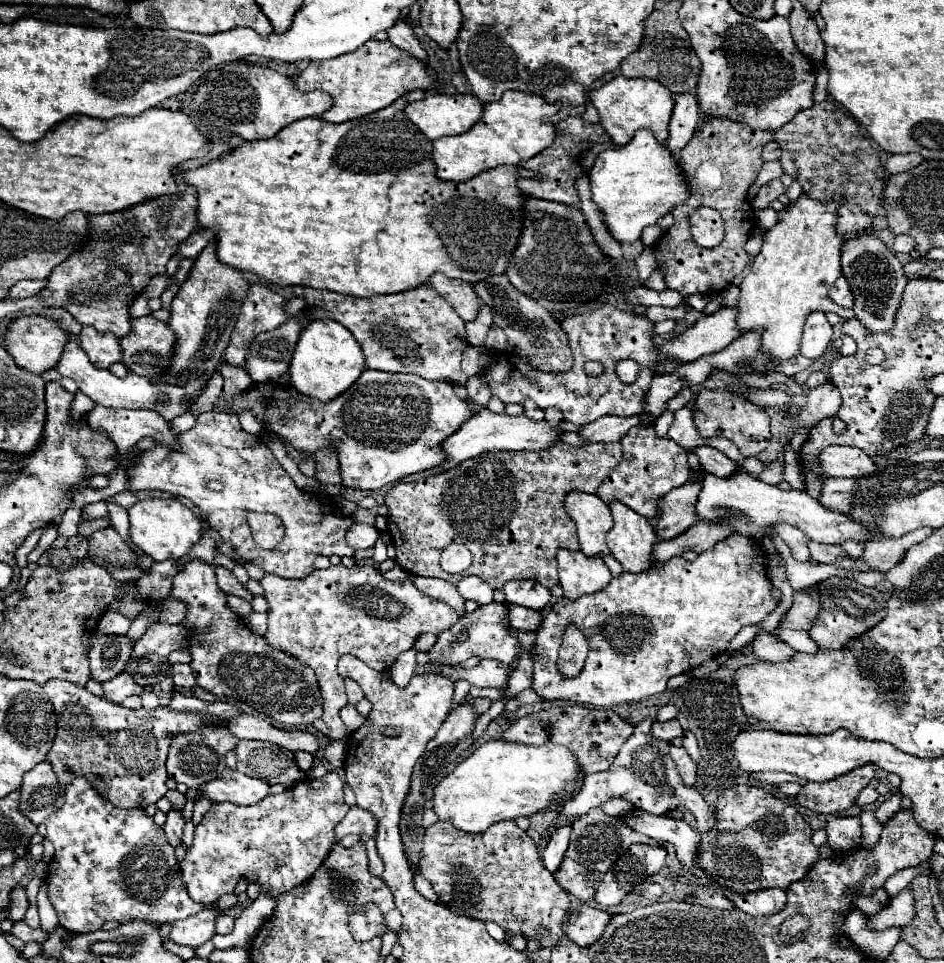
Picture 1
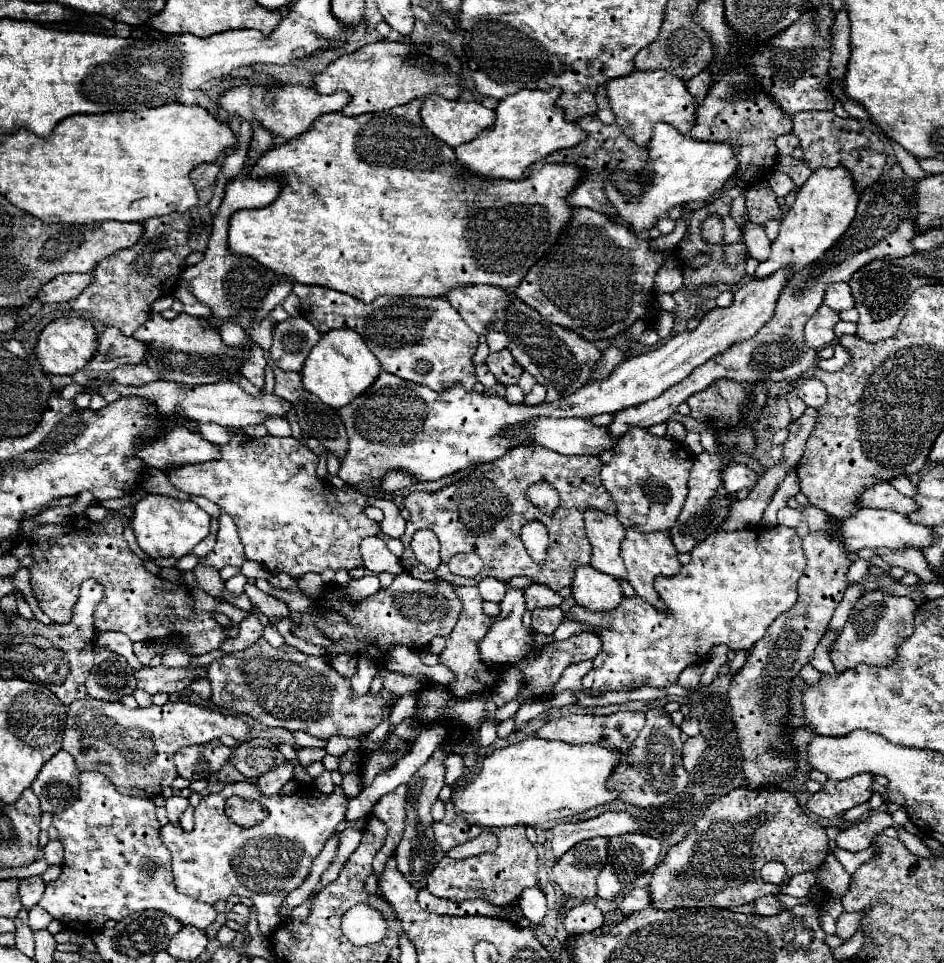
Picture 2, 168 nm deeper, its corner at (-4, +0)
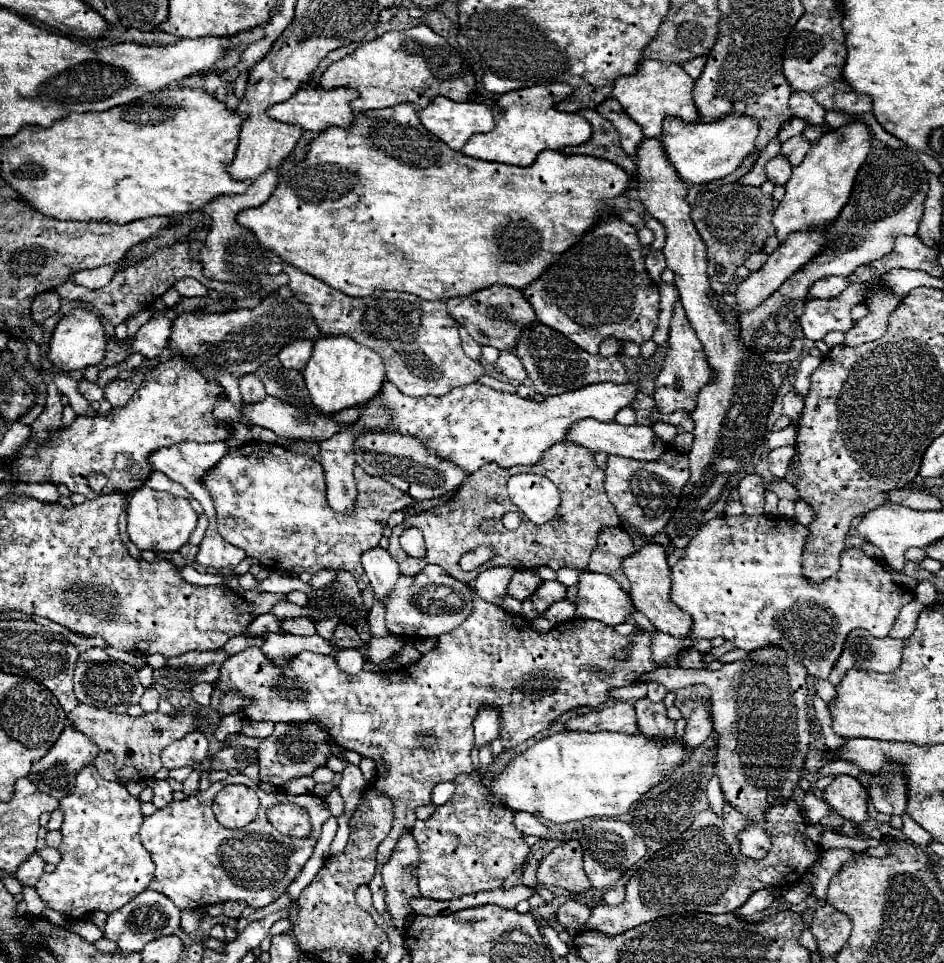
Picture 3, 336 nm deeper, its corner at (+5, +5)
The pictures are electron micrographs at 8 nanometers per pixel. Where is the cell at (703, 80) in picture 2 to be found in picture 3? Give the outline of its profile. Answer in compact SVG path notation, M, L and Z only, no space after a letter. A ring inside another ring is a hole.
M698 57L698 59L686 61L686 63L682 65L682 69L684 69L692 79L698 79L700 73L702 73L702 69L704 69L704 63L706 63L706 59L704 59L704 57Z

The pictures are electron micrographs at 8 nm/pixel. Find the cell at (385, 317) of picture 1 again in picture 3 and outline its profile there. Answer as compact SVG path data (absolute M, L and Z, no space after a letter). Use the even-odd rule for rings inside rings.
M284 263L284 273L290 277L288 285L290 285L294 297L308 305L308 309L314 317L314 323L320 327L320 333L322 335L344 333L344 335L350 335L360 345L366 345L372 351L376 351L386 365L388 381L394 383L402 393L412 395L412 397L422 397L422 395L440 397L454 387L474 383L484 373L484 369L478 361L472 361L470 357L464 355L462 343L460 343L460 333L458 333L458 323L448 315L444 301L426 301L416 295L400 293L400 291L374 291L368 297L352 299L352 297L344 295L342 291L332 289L324 281L320 281L316 277L312 279L310 275L306 275L302 271L288 267L286 263Z

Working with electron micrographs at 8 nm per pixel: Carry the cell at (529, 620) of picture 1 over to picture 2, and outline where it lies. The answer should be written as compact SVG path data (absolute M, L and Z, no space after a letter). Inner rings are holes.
M561 608L533 610L533 630L541 634L553 634L563 618L565 618L565 612Z

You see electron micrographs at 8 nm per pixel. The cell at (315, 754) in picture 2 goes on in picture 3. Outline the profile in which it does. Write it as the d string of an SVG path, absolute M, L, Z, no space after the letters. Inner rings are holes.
M278 723L274 733L266 739L262 739L262 745L258 747L258 765L260 765L260 781L272 783L276 787L284 785L290 779L312 775L312 771L318 765L326 763L326 757L330 757L330 749L326 745L328 733L320 733L316 725L286 725Z

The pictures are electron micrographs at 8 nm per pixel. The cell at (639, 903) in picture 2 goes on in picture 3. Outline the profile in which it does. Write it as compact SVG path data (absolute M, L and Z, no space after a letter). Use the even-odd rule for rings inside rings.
M614 887L614 889L610 889L610 891L606 891L604 893L604 903L608 903L608 905L618 905L620 901L624 901L624 887Z

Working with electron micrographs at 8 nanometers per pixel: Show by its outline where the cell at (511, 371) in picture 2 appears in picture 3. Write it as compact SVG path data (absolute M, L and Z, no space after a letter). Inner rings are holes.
M500 351L500 357L494 363L494 369L496 369L496 373L500 373L502 377L506 377L510 381L522 383L526 379L526 371L524 371L520 359L516 359L512 351Z

